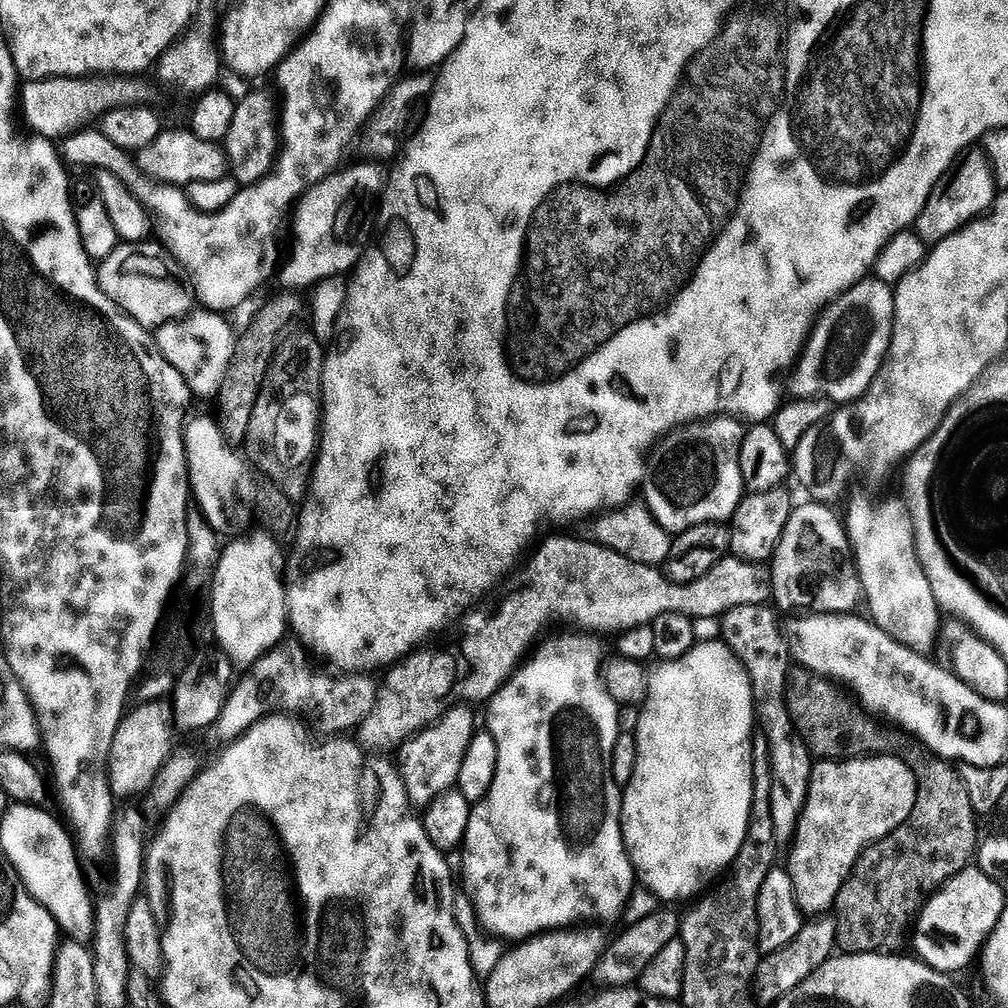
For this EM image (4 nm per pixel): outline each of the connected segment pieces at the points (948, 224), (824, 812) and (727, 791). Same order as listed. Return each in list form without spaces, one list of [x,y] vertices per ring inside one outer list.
[[[973,147],[965,151],[934,186],[922,214],[916,219],[915,235],[919,236],[925,245],[935,246],[947,236],[953,236],[960,231],[964,225],[983,217],[996,203],[997,195],[998,185],[993,175],[992,161],[983,147]]]
[[[869,756],[859,760],[843,759],[839,762],[835,760],[825,760],[817,763],[812,769],[812,777],[809,782],[808,797],[803,804],[802,811],[799,814],[799,821],[795,825],[794,836],[796,841],[792,844],[792,857],[788,860],[786,871],[792,880],[792,890],[795,893],[795,899],[801,913],[816,912],[812,914],[824,914],[824,912],[833,907],[836,903],[836,896],[842,890],[842,886],[848,880],[848,876],[852,873],[852,867],[858,862],[858,858],[863,854],[865,848],[876,844],[882,838],[886,838],[898,826],[902,826],[902,822],[906,822],[906,818],[910,818],[910,814],[914,810],[914,802],[916,801],[916,777],[915,771],[911,772],[909,765],[903,760],[896,759],[895,756]]]
[[[700,642],[693,646],[685,656],[676,660],[669,660],[659,665],[656,673],[649,675],[646,680],[646,695],[642,701],[640,724],[635,730],[636,739],[636,768],[633,770],[632,780],[622,792],[622,815],[620,824],[624,827],[624,847],[632,859],[633,869],[638,873],[639,879],[656,896],[664,900],[688,900],[696,896],[723,868],[731,869],[737,863],[740,851],[748,840],[748,823],[753,823],[753,777],[747,759],[736,756],[733,760],[700,760],[700,748],[708,752],[715,746],[716,732],[724,740],[732,740],[736,735],[751,737],[754,732],[754,721],[757,719],[757,709],[754,707],[753,689],[746,679],[745,673],[738,667],[737,657],[733,649],[724,642]]]

